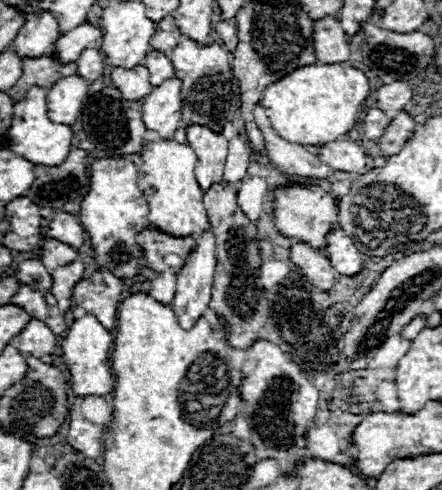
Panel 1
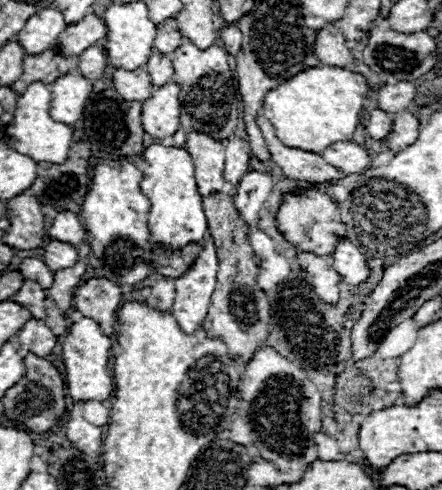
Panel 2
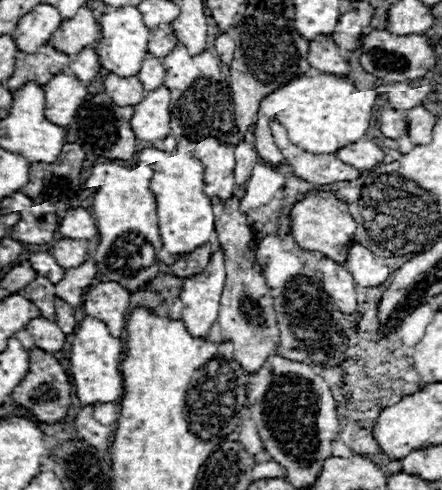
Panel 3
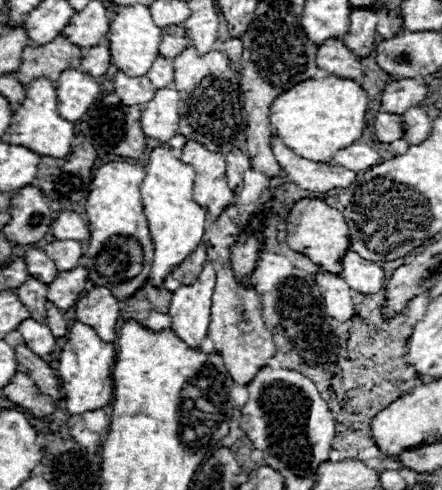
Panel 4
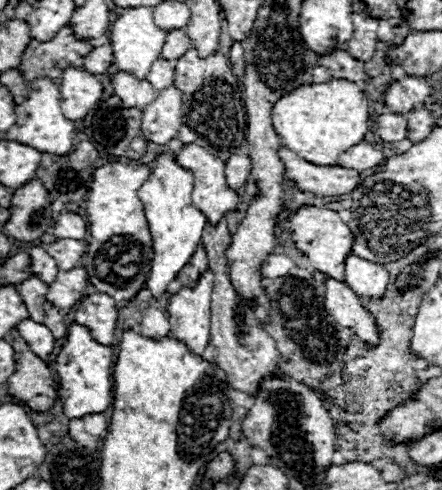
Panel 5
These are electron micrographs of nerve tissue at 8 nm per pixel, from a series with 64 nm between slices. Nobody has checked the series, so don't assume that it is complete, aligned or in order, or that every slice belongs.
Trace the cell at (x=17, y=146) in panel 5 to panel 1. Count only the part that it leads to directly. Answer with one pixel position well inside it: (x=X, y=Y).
(x=9, y=176)

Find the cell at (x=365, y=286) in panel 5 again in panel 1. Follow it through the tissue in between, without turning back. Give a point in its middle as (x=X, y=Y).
(x=345, y=258)

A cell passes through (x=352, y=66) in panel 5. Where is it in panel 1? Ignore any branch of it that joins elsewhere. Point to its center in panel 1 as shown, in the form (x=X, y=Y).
(x=331, y=46)

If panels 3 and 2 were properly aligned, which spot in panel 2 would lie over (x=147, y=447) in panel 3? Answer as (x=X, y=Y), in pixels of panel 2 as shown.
(x=138, y=450)

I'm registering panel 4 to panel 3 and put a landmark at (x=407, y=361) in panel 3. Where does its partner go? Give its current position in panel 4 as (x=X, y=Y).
(x=398, y=364)

